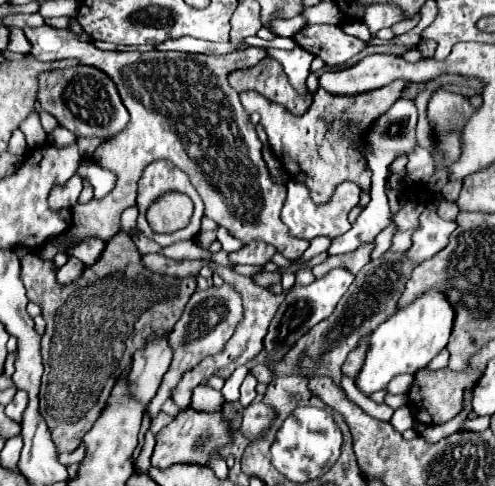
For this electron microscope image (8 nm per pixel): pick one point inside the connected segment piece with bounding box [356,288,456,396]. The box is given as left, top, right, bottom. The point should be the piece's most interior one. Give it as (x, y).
(407, 341)

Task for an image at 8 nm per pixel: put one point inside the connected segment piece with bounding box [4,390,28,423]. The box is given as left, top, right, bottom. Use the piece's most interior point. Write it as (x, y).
(14, 410)

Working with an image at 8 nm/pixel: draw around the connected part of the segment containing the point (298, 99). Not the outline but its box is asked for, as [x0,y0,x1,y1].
[228,58,312,116]

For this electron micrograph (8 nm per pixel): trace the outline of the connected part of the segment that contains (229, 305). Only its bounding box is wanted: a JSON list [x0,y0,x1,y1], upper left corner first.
[148,284,244,419]

